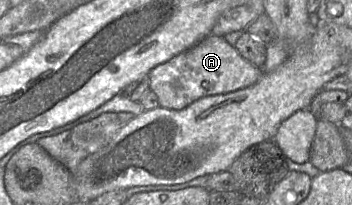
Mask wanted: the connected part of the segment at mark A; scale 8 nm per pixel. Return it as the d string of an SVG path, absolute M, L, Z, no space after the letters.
M209 35L196 46L178 54L167 62L154 67L147 75L149 90L156 94L159 106L165 109L182 110L200 98L231 93L255 84L263 70L244 59L223 36Z

